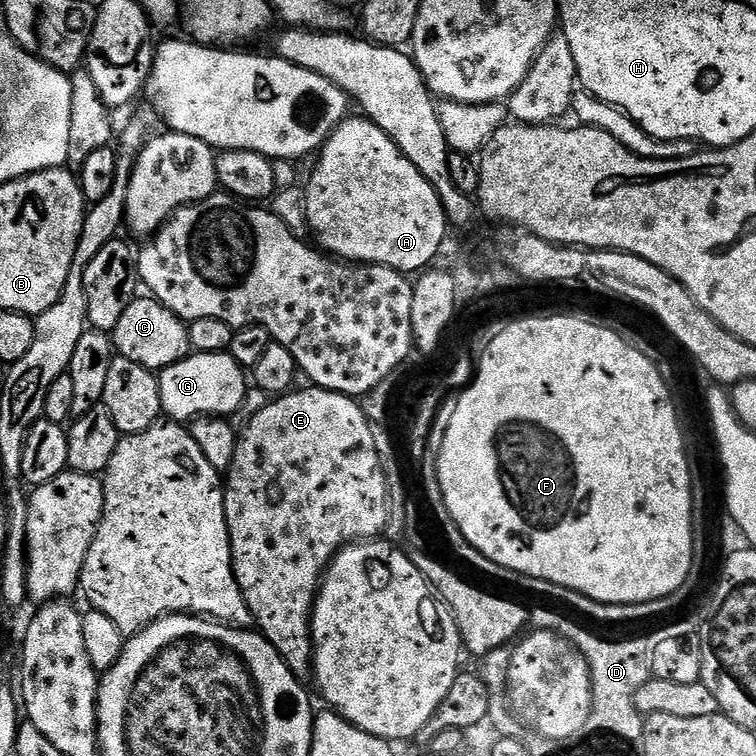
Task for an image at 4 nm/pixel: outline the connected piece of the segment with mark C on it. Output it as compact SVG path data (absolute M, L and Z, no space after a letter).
M151 296L132 300L110 335L117 355L155 372L174 365L192 352L188 324Z

